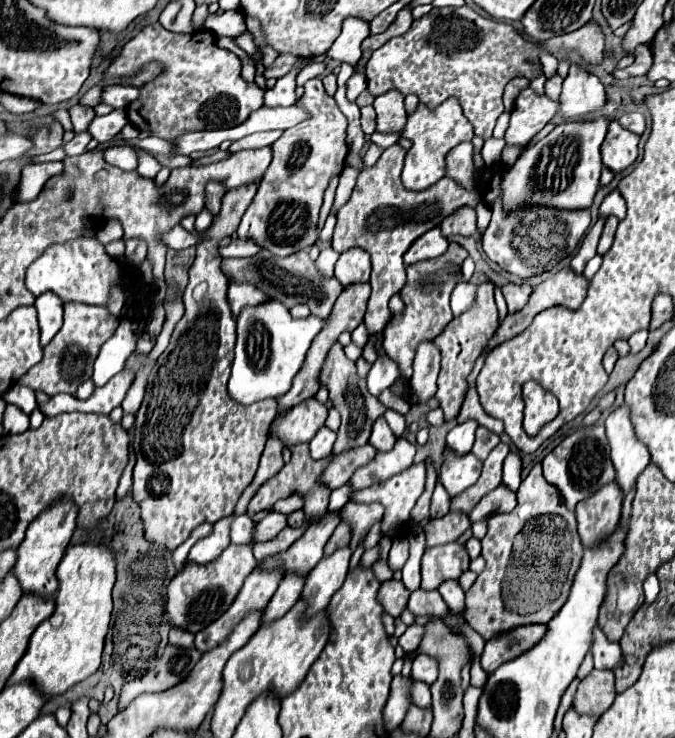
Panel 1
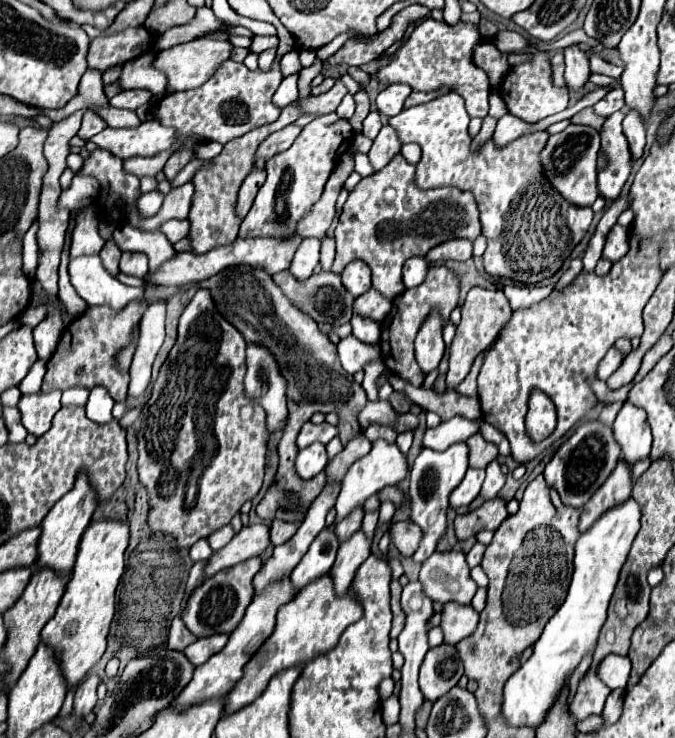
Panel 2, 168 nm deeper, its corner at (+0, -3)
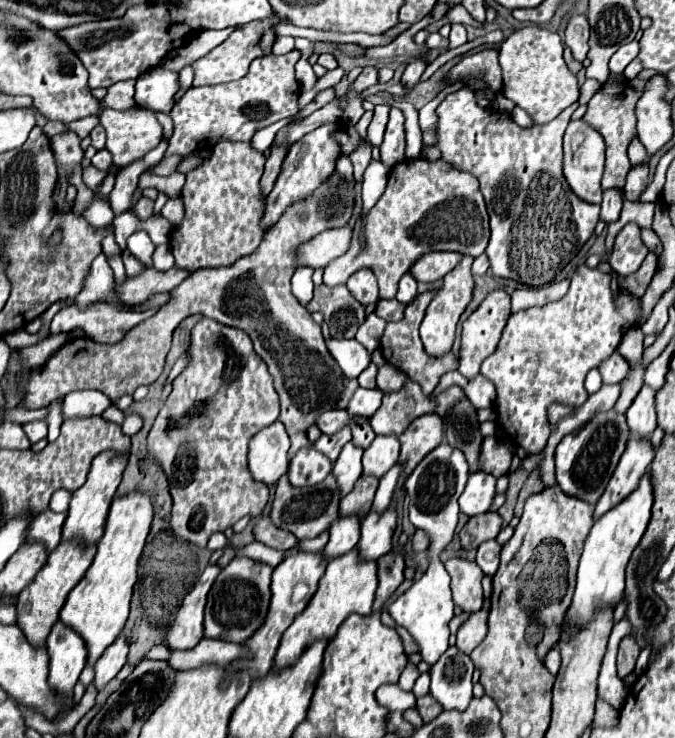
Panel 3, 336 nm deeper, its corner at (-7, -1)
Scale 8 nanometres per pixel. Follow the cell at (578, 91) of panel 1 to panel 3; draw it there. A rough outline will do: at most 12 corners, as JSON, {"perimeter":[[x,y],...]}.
{"perimeter":[[572,14],[564,44],[582,62],[588,54],[590,24],[584,14]]}

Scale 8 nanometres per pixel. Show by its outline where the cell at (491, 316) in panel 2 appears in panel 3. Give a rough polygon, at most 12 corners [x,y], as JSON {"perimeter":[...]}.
{"perimeter":[[490,292],[462,324],[460,374],[474,378],[496,350],[510,296]]}

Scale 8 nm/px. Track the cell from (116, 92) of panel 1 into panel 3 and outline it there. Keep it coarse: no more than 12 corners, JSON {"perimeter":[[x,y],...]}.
{"perimeter":[[152,68],[136,80],[136,104],[170,114],[178,72]]}

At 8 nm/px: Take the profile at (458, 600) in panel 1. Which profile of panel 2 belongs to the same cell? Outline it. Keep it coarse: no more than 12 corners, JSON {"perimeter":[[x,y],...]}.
{"perimeter":[[447,602],[441,612],[445,644],[457,644],[479,622],[473,606]]}

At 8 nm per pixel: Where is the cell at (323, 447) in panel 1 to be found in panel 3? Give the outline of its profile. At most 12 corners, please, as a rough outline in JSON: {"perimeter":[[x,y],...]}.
{"perimeter":[[312,446],[290,460],[292,488],[316,486],[330,460]]}

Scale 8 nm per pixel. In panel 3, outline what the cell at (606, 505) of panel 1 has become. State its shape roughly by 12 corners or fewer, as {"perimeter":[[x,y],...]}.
{"perimeter":[[628,440],[594,520],[620,504],[654,460],[650,440]]}

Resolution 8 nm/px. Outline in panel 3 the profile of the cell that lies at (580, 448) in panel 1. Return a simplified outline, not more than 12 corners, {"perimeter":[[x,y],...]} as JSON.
{"perimeter":[[600,412],[556,448],[556,482],[596,504],[630,428]]}

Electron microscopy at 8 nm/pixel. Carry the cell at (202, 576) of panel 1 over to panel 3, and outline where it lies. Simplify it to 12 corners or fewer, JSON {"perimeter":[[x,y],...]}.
{"perimeter":[[232,558],[208,592],[204,638],[246,642],[266,620],[272,568]]}

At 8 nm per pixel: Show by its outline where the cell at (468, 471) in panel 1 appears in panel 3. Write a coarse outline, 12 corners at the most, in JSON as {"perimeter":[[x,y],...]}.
{"perimeter":[[470,474],[460,512],[478,516],[492,510],[496,478]]}

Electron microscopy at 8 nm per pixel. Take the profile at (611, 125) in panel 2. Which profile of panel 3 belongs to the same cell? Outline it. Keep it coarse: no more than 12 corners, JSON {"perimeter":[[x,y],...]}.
{"perimeter":[[604,190],[600,220],[616,222],[622,210],[622,190]]}

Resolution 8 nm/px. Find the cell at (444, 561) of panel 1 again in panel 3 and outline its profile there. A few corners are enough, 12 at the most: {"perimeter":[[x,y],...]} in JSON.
{"perimeter":[[462,558],[446,562],[454,604],[478,612],[482,570]]}

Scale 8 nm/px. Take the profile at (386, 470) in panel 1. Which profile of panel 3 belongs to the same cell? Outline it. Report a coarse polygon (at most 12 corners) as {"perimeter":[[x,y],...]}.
{"perimeter":[[394,434],[364,450],[364,474],[382,478],[398,460]]}

